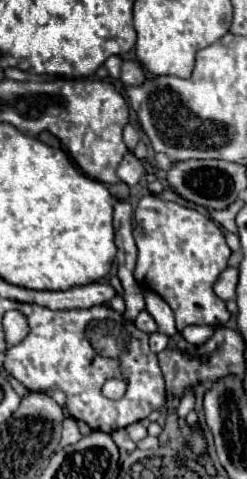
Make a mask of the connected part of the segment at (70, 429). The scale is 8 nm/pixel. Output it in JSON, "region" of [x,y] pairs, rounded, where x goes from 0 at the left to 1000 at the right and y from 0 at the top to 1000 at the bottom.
{"region":[[[263,875],[255,879],[255,900],[247,900],[247,921],[239,921],[239,929],[247,933],[271,933],[271,929],[287,929],[287,925],[312,925],[328,916],[328,904],[320,904],[320,896],[312,896],[312,883],[296,879],[296,875]]]}

